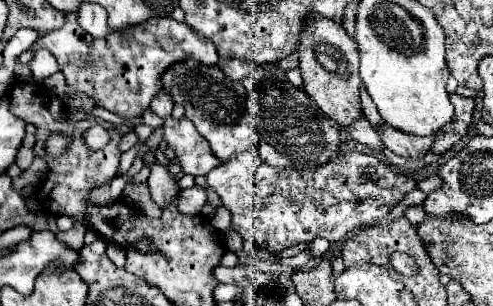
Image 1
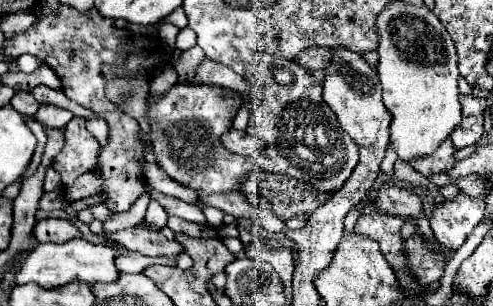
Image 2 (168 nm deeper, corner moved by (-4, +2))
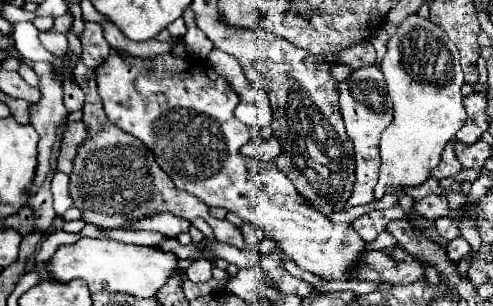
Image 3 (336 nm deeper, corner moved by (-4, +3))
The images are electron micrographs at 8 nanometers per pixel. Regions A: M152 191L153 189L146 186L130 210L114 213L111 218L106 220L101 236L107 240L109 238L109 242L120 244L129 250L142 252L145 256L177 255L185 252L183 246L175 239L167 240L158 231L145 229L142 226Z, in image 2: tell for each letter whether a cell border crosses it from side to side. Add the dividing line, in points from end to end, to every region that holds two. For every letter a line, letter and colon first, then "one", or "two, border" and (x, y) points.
A: two, border (141, 226), (134, 225), (111, 233), (104, 231)

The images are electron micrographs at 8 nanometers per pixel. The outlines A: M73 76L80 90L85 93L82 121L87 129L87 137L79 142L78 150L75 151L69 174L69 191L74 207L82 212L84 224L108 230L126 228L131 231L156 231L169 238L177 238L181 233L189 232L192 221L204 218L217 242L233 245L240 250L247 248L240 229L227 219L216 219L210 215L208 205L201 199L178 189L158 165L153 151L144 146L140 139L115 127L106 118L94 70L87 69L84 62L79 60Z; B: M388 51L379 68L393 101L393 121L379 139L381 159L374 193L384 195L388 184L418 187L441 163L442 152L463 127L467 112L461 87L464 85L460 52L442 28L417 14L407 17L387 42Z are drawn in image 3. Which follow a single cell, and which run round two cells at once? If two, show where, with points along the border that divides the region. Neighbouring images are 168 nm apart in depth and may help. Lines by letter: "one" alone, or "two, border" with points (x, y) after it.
A: two, border (190, 222), (176, 214), (164, 211), (144, 217), (138, 222), (124, 227)
B: one

